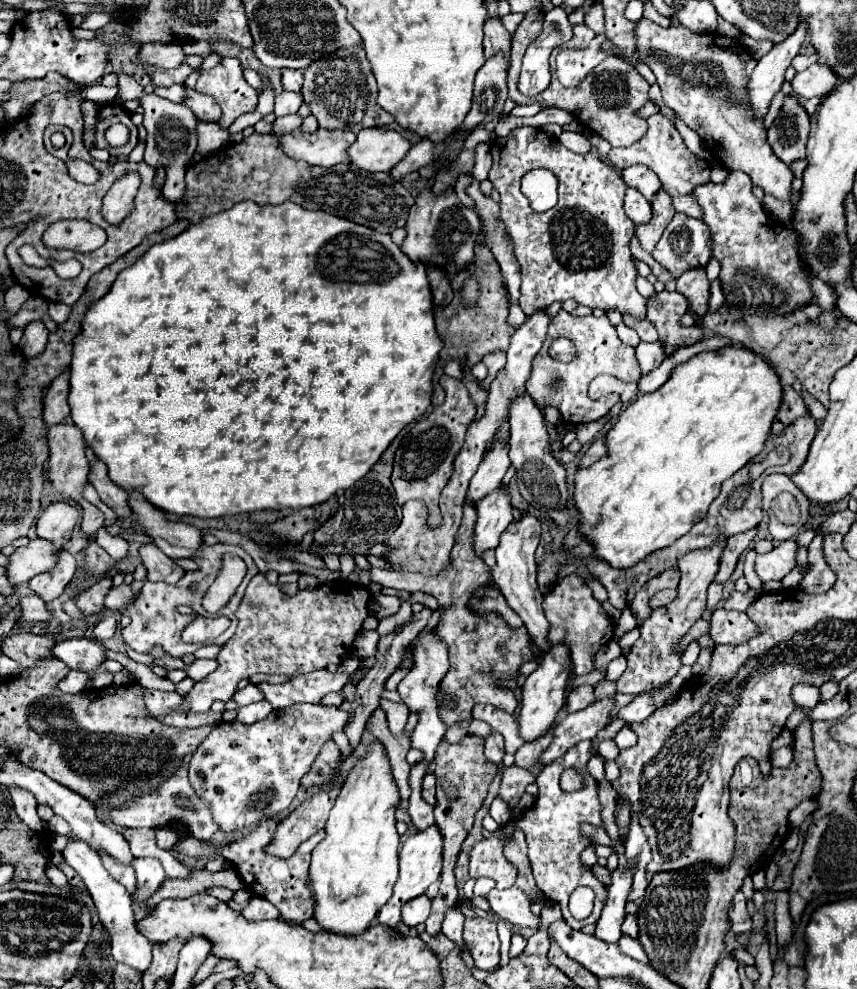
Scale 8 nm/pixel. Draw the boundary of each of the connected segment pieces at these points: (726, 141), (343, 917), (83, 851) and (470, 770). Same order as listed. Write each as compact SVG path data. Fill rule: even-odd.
M646 18L638 22L636 34L636 50L658 78L664 104L716 152L718 160L728 170L740 170L766 194L790 200L794 174L790 166L778 160L768 146L762 120L752 120L752 112L748 110L746 82L756 60L740 46L740 42L718 36L716 32L688 32L684 26L662 28Z
M372 742L366 754L358 758L348 772L326 822L326 838L312 852L310 878L316 894L314 918L324 930L346 936L362 934L392 896L392 886L398 880L398 804L400 792L392 778L388 754L380 742Z
M54 816L48 822L48 826L56 834L64 834L68 838L68 846L66 846L66 850L62 854L64 854L66 862L78 872L78 876L86 884L86 888L88 888L88 892L90 892L90 896L94 900L94 906L96 906L96 910L100 914L102 926L108 928L108 932L112 934L112 956L114 956L114 960L116 962L124 962L124 964L136 968L138 972L146 972L150 962L152 962L152 944L148 944L148 940L134 926L136 922L134 922L134 914L132 914L132 908L130 908L132 900L130 900L128 890L106 872L106 868L102 866L100 854L96 854L92 848L88 848L88 844L70 838L70 826L68 826L68 822L64 818Z
M464 736L460 742L450 744L442 740L436 748L436 826L440 828L440 834L444 836L444 852L442 852L442 874L440 874L440 888L438 896L431 901L432 912L426 920L426 932L430 936L440 934L440 924L444 920L446 910L458 906L458 890L456 880L454 880L454 866L456 866L456 856L460 852L462 842L466 840L468 832L472 830L474 814L480 810L488 786L494 780L498 766L484 756L484 738L478 736Z

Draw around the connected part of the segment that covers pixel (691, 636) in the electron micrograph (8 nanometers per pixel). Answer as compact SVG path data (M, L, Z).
M700 618L694 626L686 632L686 636L682 636L680 644L676 644L676 652L684 652L692 640L698 639L700 636L708 633L710 630L710 621Z

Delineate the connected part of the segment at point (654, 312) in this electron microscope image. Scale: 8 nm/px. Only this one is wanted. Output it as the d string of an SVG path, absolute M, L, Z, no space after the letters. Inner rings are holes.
M663 290L651 298L647 304L647 318L658 330L660 342L664 346L664 356L674 354L682 346L692 346L704 338L704 332L680 326L680 318L688 308L688 300L678 292Z

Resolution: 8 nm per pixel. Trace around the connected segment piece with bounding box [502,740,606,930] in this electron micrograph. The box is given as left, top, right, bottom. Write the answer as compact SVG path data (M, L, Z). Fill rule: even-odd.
M584 740L580 744L576 744L576 748L568 750L560 760L548 764L542 768L542 772L536 776L536 784L540 788L540 796L536 798L534 806L530 806L518 820L512 820L508 824L504 824L504 834L512 836L514 830L522 830L526 834L526 842L528 842L528 858L530 858L530 868L534 872L538 890L552 902L558 902L564 914L566 924L570 924L576 930L582 930L586 924L594 924L600 918L600 908L604 906L606 900L606 886L602 882L598 882L598 878L582 864L580 854L594 844L594 840L586 834L580 832L580 824L592 824L592 826L602 826L602 804L598 798L598 782L586 772L586 764L592 758L592 742ZM566 768L576 768L582 776L584 776L584 788L580 792L572 792L566 794L558 780L560 774ZM578 886L588 886L594 890L596 900L594 900L594 910L586 920L574 920L574 916L568 910L568 898L570 894L578 888Z

